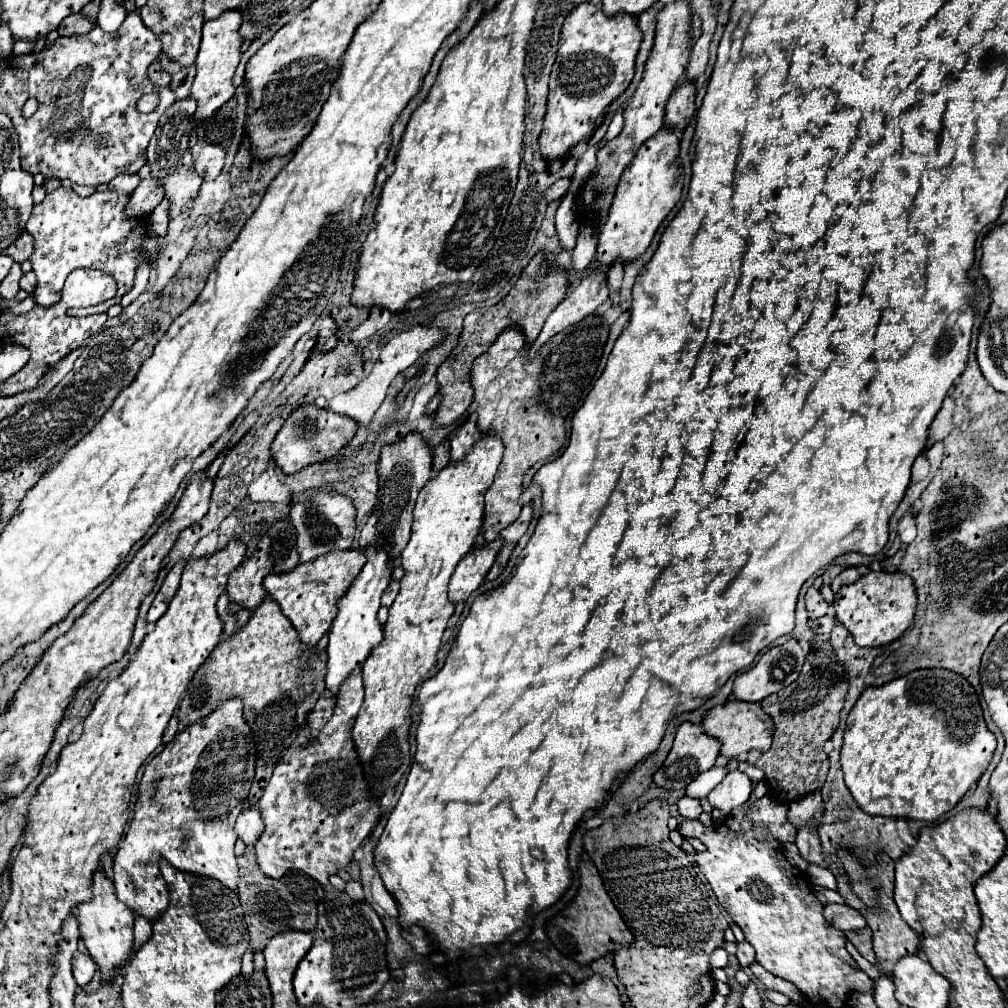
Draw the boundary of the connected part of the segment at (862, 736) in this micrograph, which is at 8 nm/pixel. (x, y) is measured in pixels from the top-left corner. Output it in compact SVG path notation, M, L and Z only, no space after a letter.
M920 669L882 687L868 687L848 715L840 763L846 787L868 815L936 821L956 807L992 761L996 737L988 731L972 685L946 669Z

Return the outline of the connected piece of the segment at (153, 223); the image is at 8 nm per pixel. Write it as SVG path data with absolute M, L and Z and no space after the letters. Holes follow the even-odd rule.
M163 199L162 202L152 211L148 216L148 223L150 223L150 229L154 235L161 235L165 237L167 234L169 217L168 217L168 205L169 202L167 199ZM160 228L160 229L159 229Z

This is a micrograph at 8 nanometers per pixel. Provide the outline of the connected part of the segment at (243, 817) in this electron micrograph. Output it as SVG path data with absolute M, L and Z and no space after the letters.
M258 805L244 807L244 811L236 819L236 833L238 833L238 837L246 845L252 845L252 843L258 841L262 831L264 831L264 823L262 823L262 815L260 815L260 807Z

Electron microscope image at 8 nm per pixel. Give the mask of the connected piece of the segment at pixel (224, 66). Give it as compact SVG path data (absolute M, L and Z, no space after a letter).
M224 11L218 19L206 21L202 29L202 45L196 57L196 79L192 83L192 97L198 101L196 119L208 119L216 109L220 109L234 95L234 71L242 57L242 37L238 33L242 25L240 11Z

